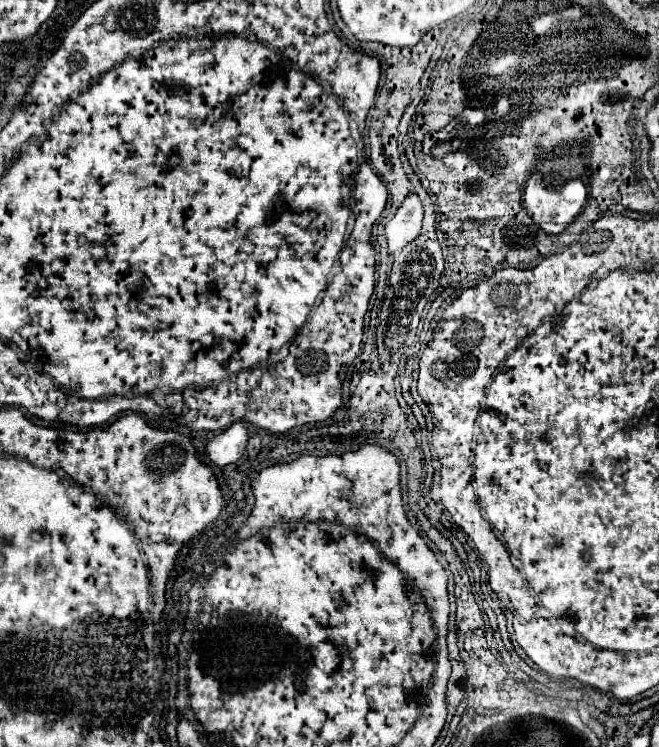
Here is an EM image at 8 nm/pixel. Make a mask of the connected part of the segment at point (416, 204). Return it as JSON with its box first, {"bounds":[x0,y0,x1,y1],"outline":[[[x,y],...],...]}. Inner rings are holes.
{"bounds":[385,193,423,255],"outline":[[[409,193],[403,205],[393,215],[393,219],[385,223],[385,241],[389,255],[397,255],[419,235],[421,219],[423,219],[421,201],[415,193]]]}

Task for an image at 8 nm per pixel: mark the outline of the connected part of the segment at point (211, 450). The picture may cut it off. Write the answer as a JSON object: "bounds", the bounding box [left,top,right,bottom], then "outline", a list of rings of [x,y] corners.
{"bounds":[207,421,249,467],"outline":[[[237,421],[227,431],[219,433],[209,441],[207,457],[219,467],[237,463],[237,459],[243,457],[247,449],[247,441],[249,441],[249,429],[243,421]]]}

